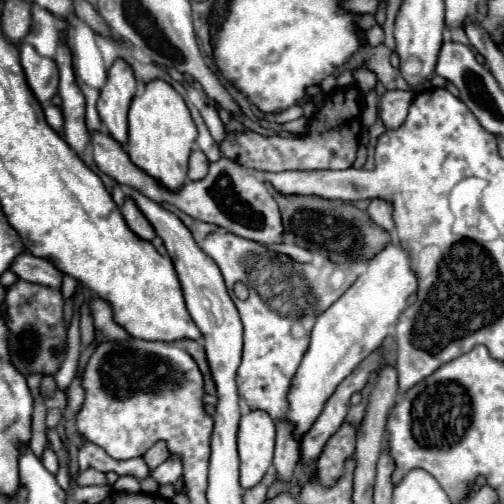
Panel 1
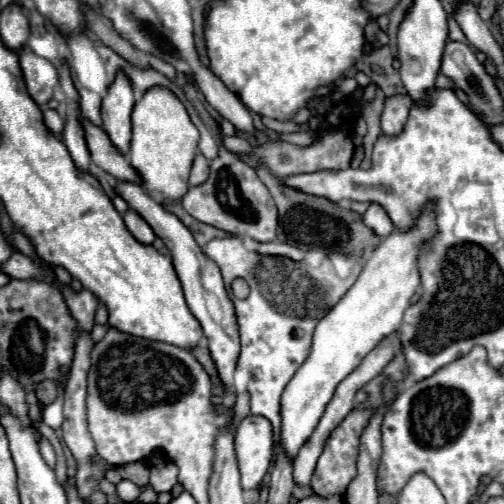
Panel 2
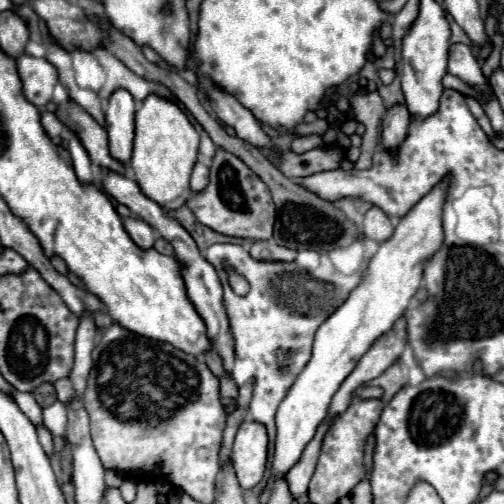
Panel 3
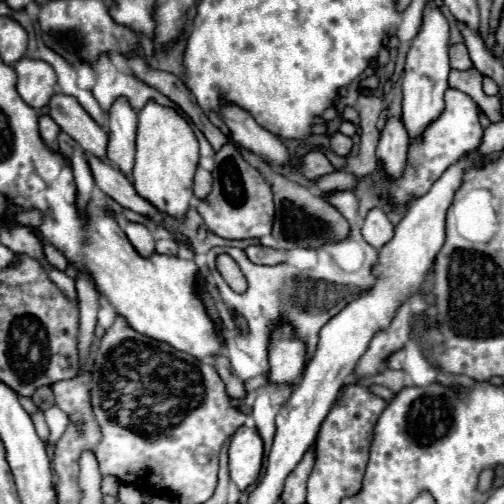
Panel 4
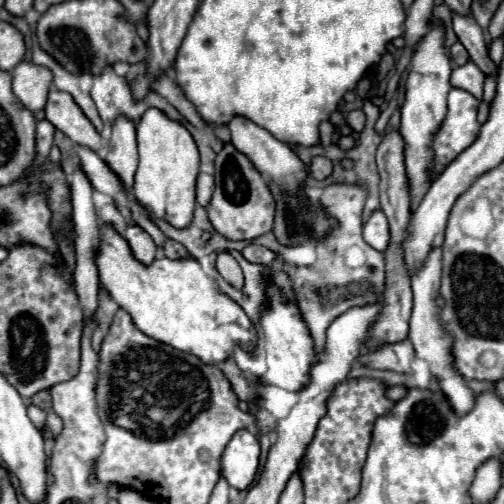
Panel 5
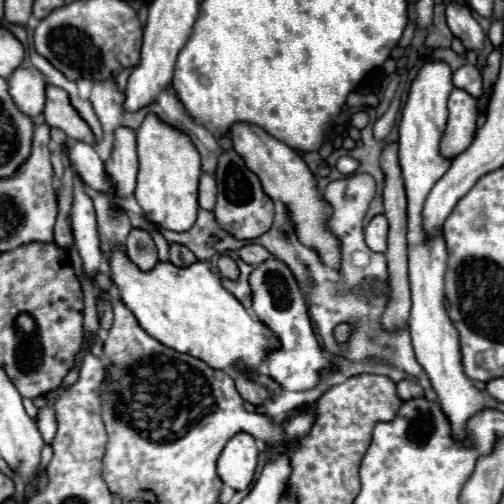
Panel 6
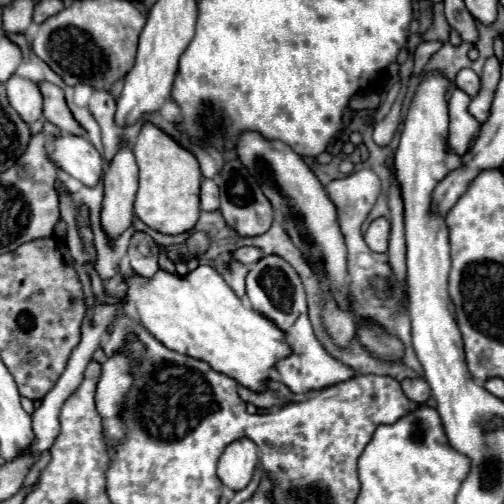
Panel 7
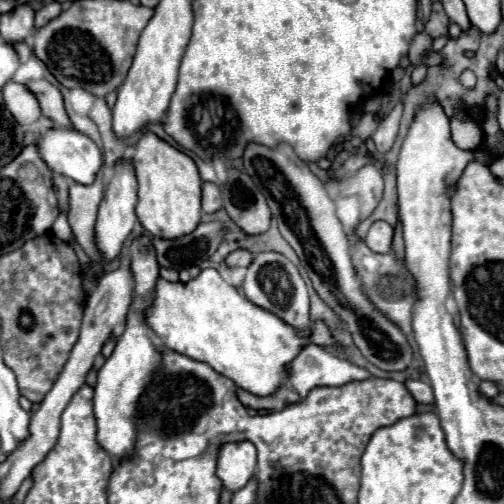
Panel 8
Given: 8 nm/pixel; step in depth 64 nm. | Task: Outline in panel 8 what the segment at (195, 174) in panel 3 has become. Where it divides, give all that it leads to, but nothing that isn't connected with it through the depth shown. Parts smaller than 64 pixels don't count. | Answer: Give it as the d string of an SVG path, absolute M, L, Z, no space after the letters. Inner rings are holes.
M204 182L202 184L202 210L206 214L212 214L216 210L222 208L222 194L220 188L212 182Z

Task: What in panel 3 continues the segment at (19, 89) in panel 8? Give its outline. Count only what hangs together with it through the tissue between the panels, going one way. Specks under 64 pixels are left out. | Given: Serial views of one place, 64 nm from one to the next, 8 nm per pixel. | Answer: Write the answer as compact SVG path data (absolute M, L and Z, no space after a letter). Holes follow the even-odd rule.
M22 54L18 60L18 74L24 84L24 96L34 106L44 106L52 100L52 90L58 82L56 68L48 64L44 58L34 58L28 54Z

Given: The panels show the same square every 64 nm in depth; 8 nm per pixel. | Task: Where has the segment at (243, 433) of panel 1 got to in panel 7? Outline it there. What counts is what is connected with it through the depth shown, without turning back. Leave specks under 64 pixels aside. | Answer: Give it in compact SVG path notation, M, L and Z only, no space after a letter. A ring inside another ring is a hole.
M250 438L230 442L218 462L218 478L232 490L242 490L252 480L258 464L258 450Z

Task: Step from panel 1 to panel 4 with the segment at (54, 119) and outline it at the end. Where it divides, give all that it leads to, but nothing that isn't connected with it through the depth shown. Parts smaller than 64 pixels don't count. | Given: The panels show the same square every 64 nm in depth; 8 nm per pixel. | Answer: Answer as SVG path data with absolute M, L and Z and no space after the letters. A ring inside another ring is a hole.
M48 114L40 116L40 134L42 134L42 138L44 138L46 144L50 144L52 140L56 140L58 132L60 132L60 126Z

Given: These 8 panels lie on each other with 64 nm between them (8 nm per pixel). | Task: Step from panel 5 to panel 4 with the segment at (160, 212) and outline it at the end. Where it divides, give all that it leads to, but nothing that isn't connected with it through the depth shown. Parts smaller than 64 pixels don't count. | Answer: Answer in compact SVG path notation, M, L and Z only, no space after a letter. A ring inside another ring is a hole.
M150 100L138 112L138 134L136 134L136 158L134 158L134 188L136 192L152 202L162 214L184 218L190 208L192 180L198 168L198 140L184 116L174 108L156 104Z

